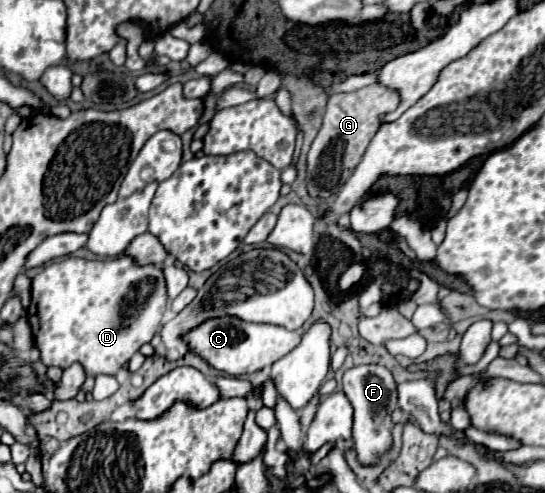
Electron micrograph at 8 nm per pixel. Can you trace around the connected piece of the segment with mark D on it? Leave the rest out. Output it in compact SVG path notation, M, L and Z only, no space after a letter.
M120 255L116 259L110 259L110 261L88 261L88 259L76 259L76 257L68 257L64 261L56 261L56 263L48 263L42 267L42 271L32 279L32 301L30 301L30 307L28 307L28 321L30 321L30 327L32 327L32 333L34 333L34 343L36 347L40 349L40 359L44 361L46 367L60 367L60 369L66 369L70 367L72 363L80 363L86 371L86 375L98 375L98 373L106 373L106 375L116 375L122 367L122 363L130 361L130 357L144 345L144 343L150 343L150 339L154 337L154 333L160 329L160 321L164 317L164 311L166 311L166 305L168 305L168 295L166 295L166 279L162 275L162 269L156 267L156 265L136 265L134 259L130 259L128 255Z

